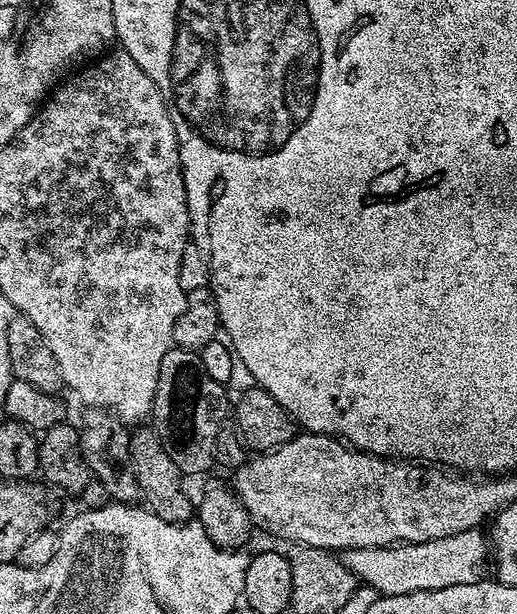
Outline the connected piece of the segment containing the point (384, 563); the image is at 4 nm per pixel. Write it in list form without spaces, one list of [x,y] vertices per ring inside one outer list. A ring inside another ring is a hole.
[[[476,529],[437,541],[396,543],[389,547],[358,547],[342,552],[341,558],[360,584],[371,586],[380,596],[478,583],[484,578],[483,562],[489,559],[489,539],[481,532]]]

